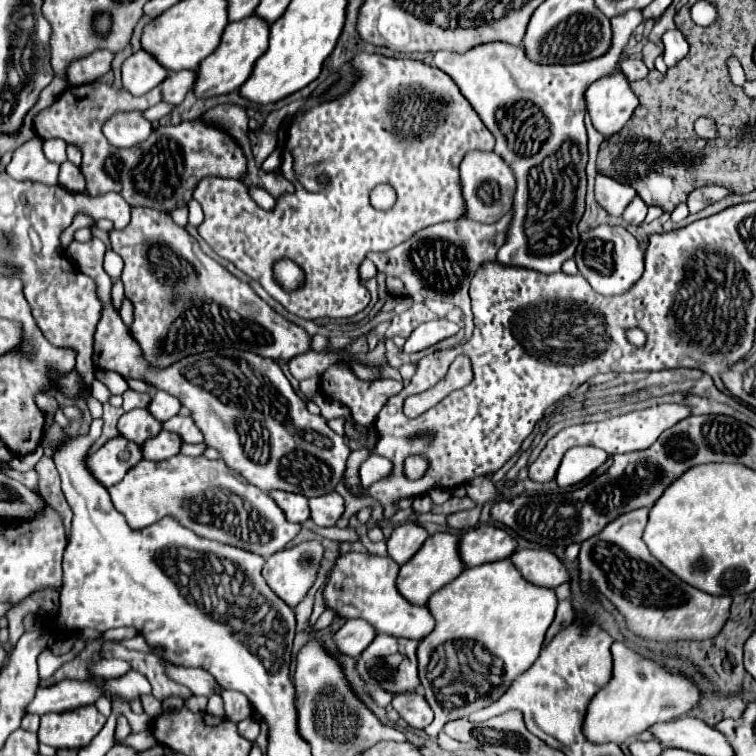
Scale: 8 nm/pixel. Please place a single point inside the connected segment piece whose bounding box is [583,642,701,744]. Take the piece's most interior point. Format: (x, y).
(641, 693)

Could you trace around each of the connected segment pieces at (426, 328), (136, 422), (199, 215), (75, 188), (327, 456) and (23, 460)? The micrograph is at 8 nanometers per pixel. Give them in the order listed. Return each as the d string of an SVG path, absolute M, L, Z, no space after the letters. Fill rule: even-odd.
M437 318L437 320L425 322L419 328L415 328L413 334L407 338L403 352L413 354L413 352L419 352L419 350L425 350L425 348L437 344L439 340L457 334L457 330L459 330L459 326L455 322L449 322L449 320Z
M131 410L131 412L125 412L119 420L119 434L137 442L137 444L143 444L145 440L157 436L163 426L157 418L153 418L149 414L149 410Z
M191 200L187 206L189 206L189 224L195 226L195 228L199 228L199 224L203 222L203 210L201 210L201 206L195 200Z
M71 162L61 164L59 184L63 188L67 188L69 192L85 192L85 178L83 178L81 170L75 164L71 164Z
M93 238L91 242L73 242L67 248L67 256L83 274L91 276L97 282L97 292L101 300L105 302L103 316L95 330L95 344L93 344L93 362L95 366L103 370L115 370L123 378L139 378L149 380L155 388L165 390L181 400L183 406L191 410L191 418L195 420L197 428L205 436L205 444L211 448L217 448L221 452L221 458L229 468L239 472L243 478L247 478L253 486L261 490L285 490L295 492L307 498L323 496L335 490L339 480L343 478L345 464L349 458L349 446L343 436L335 434L323 416L315 416L307 410L307 402L295 394L293 386L285 378L281 366L269 358L257 356L253 352L241 352L241 350L211 350L195 356L187 356L173 364L167 370L151 370L147 360L141 354L139 344L133 340L129 330L125 328L119 312L115 312L111 304L111 278L103 270L103 254L105 244L99 238Z
M37 446L31 454L25 454L25 456L13 456L7 464L9 464L13 470L27 472L27 470L33 470L33 468L35 468L35 464L39 462L41 456L43 456L43 450L41 450L41 446Z

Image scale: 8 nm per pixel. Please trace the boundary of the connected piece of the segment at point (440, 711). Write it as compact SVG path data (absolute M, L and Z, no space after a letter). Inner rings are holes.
M499 560L475 568L465 568L465 572L449 582L449 586L443 586L431 596L429 610L437 624L435 630L419 642L417 658L425 700L435 712L435 720L425 728L425 734L435 738L449 720L467 718L471 712L489 706L511 686L519 674L531 668L531 664L539 658L545 632L553 622L557 596L555 590L527 582L521 572L513 568L511 560Z

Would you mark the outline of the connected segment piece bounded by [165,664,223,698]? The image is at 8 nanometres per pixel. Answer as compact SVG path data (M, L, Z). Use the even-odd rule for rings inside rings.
M165 664L167 668L167 674L185 684L195 696L213 696L213 694L221 694L221 686L211 678L211 674L207 674L205 670L199 670L199 668L181 668L181 666L171 666L171 664Z

